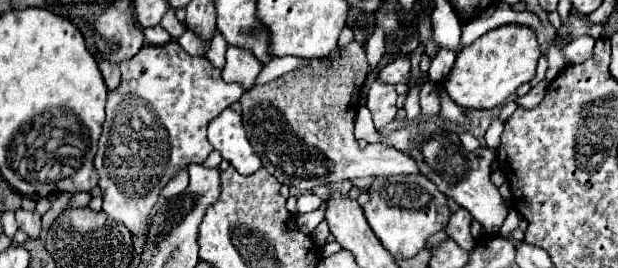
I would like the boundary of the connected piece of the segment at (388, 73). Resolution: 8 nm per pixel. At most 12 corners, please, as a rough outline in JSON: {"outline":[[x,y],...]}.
{"outline":[[396,57],[378,71],[378,81],[398,85],[410,81],[410,61]]}

